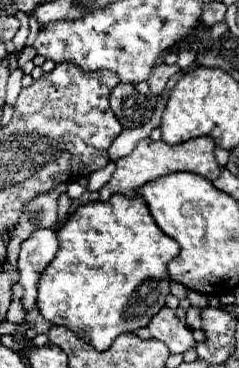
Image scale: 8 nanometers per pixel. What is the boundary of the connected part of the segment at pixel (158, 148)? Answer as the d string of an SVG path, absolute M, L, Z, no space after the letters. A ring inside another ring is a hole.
M194 137L184 143L168 145L164 141L142 139L130 155L120 157L116 161L116 171L114 171L112 179L100 189L100 199L106 201L106 199L110 199L112 193L134 195L138 191L138 187L144 187L146 183L150 183L158 177L176 173L176 171L190 171L190 173L206 177L208 181L214 181L220 175L220 165L214 159L214 141L210 137Z

